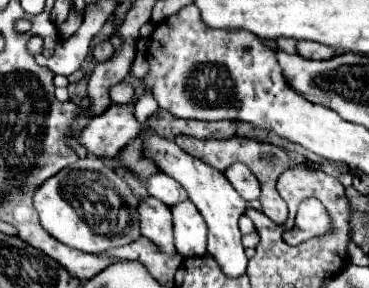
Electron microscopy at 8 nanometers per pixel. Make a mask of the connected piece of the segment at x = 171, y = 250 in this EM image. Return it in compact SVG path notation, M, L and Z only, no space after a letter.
M148 197L146 201L140 201L138 213L140 213L142 235L148 237L152 243L156 243L162 253L176 255L178 251L172 245L172 213L170 213L170 207L156 201L154 197Z

